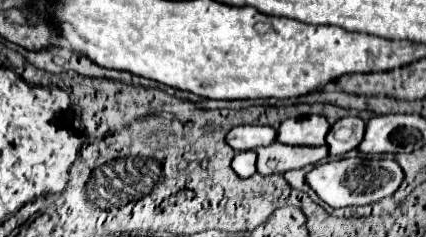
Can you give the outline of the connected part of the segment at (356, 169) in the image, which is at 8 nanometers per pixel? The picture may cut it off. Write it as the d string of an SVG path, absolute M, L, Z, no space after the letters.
M349 157L349 159L339 159L339 161L329 161L329 163L317 165L313 171L307 173L305 181L319 195L319 199L325 201L327 205L331 205L331 207L347 207L347 205L357 207L357 205L375 203L375 201L399 191L403 181L405 181L405 173L395 159Z

